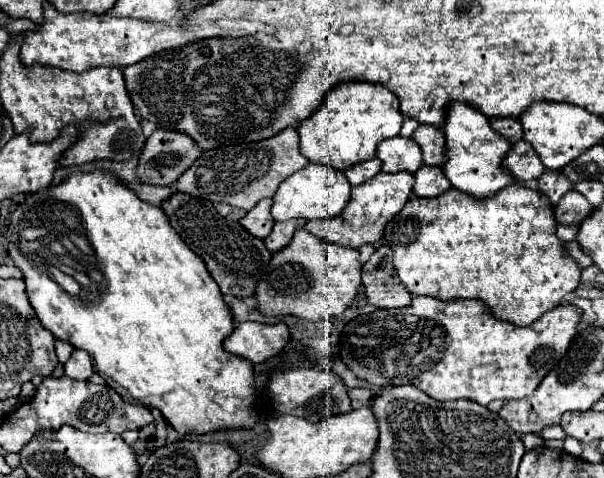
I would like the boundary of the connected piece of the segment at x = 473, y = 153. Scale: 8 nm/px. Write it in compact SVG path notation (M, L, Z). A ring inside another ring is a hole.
M451 102L445 112L445 122L437 128L445 134L445 164L441 170L453 188L473 194L475 198L485 198L485 194L495 194L501 186L515 182L513 176L501 168L501 160L511 142L505 142L505 138L493 132L489 118L485 118L479 110L473 110L463 102Z

